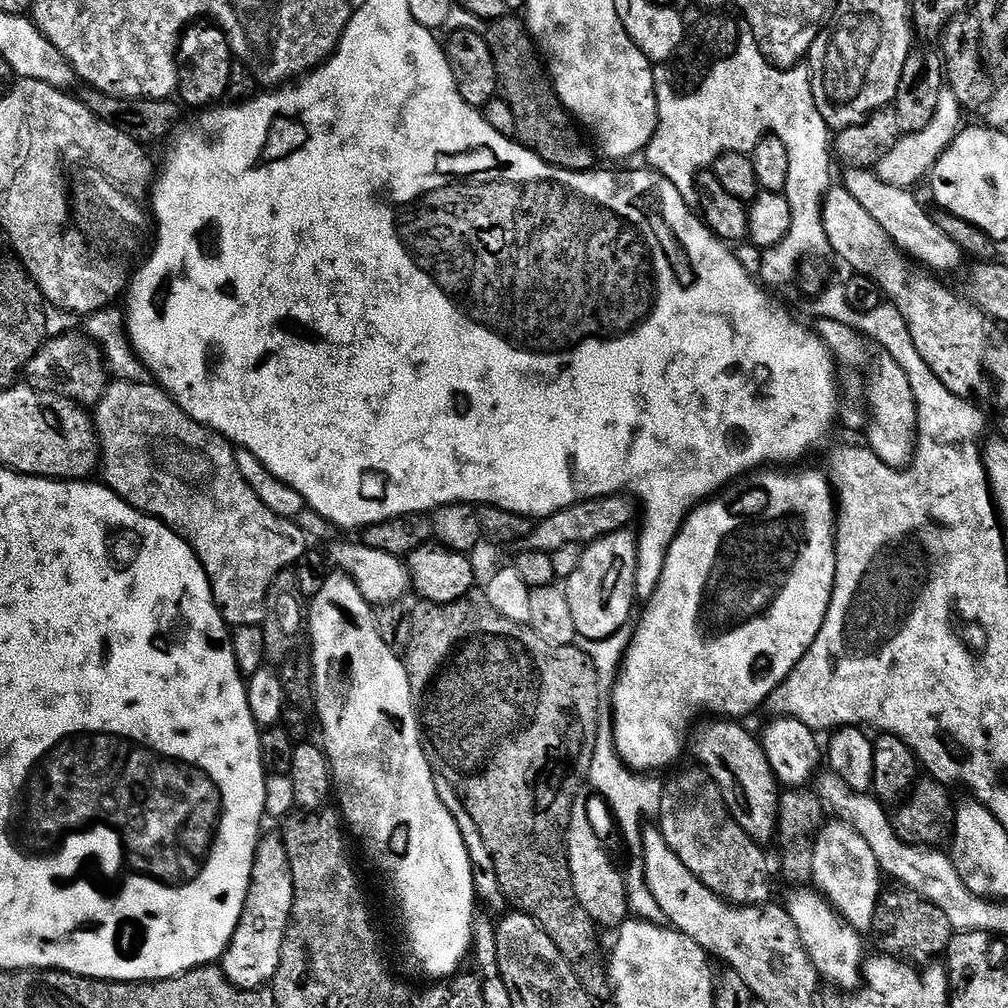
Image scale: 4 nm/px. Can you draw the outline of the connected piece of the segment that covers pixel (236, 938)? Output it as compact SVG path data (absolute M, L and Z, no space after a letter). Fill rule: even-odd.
M261 835L256 846L252 867L252 881L246 894L240 921L228 942L222 957L225 979L241 990L263 989L278 970L284 931L292 919L294 888L292 871L288 865L289 849L276 836Z

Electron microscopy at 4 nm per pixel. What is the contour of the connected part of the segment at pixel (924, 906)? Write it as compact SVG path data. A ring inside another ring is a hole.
M898 890L881 895L873 914L870 938L876 943L875 951L885 956L895 956L913 965L924 966L936 955L945 953L954 932L947 921L938 915L936 908L921 899L915 892Z

